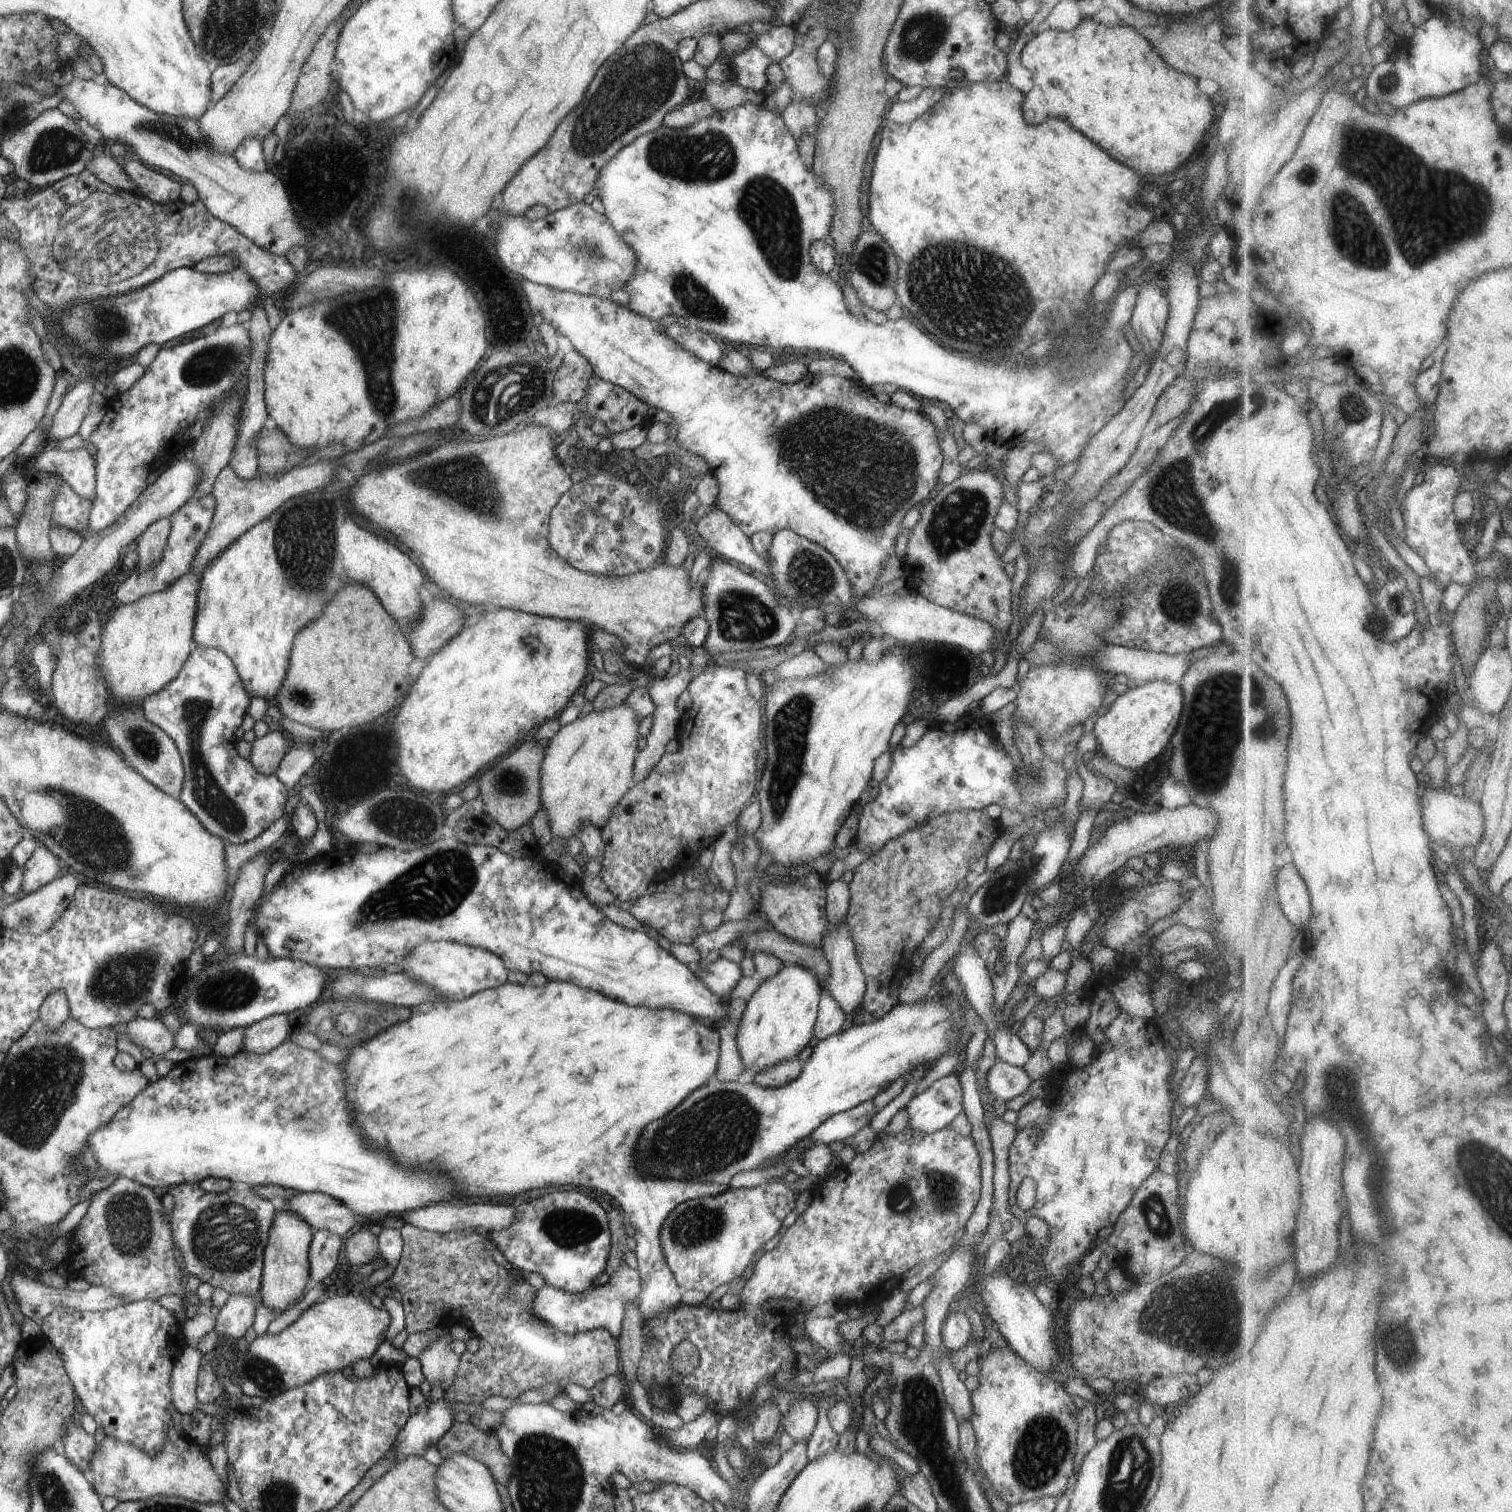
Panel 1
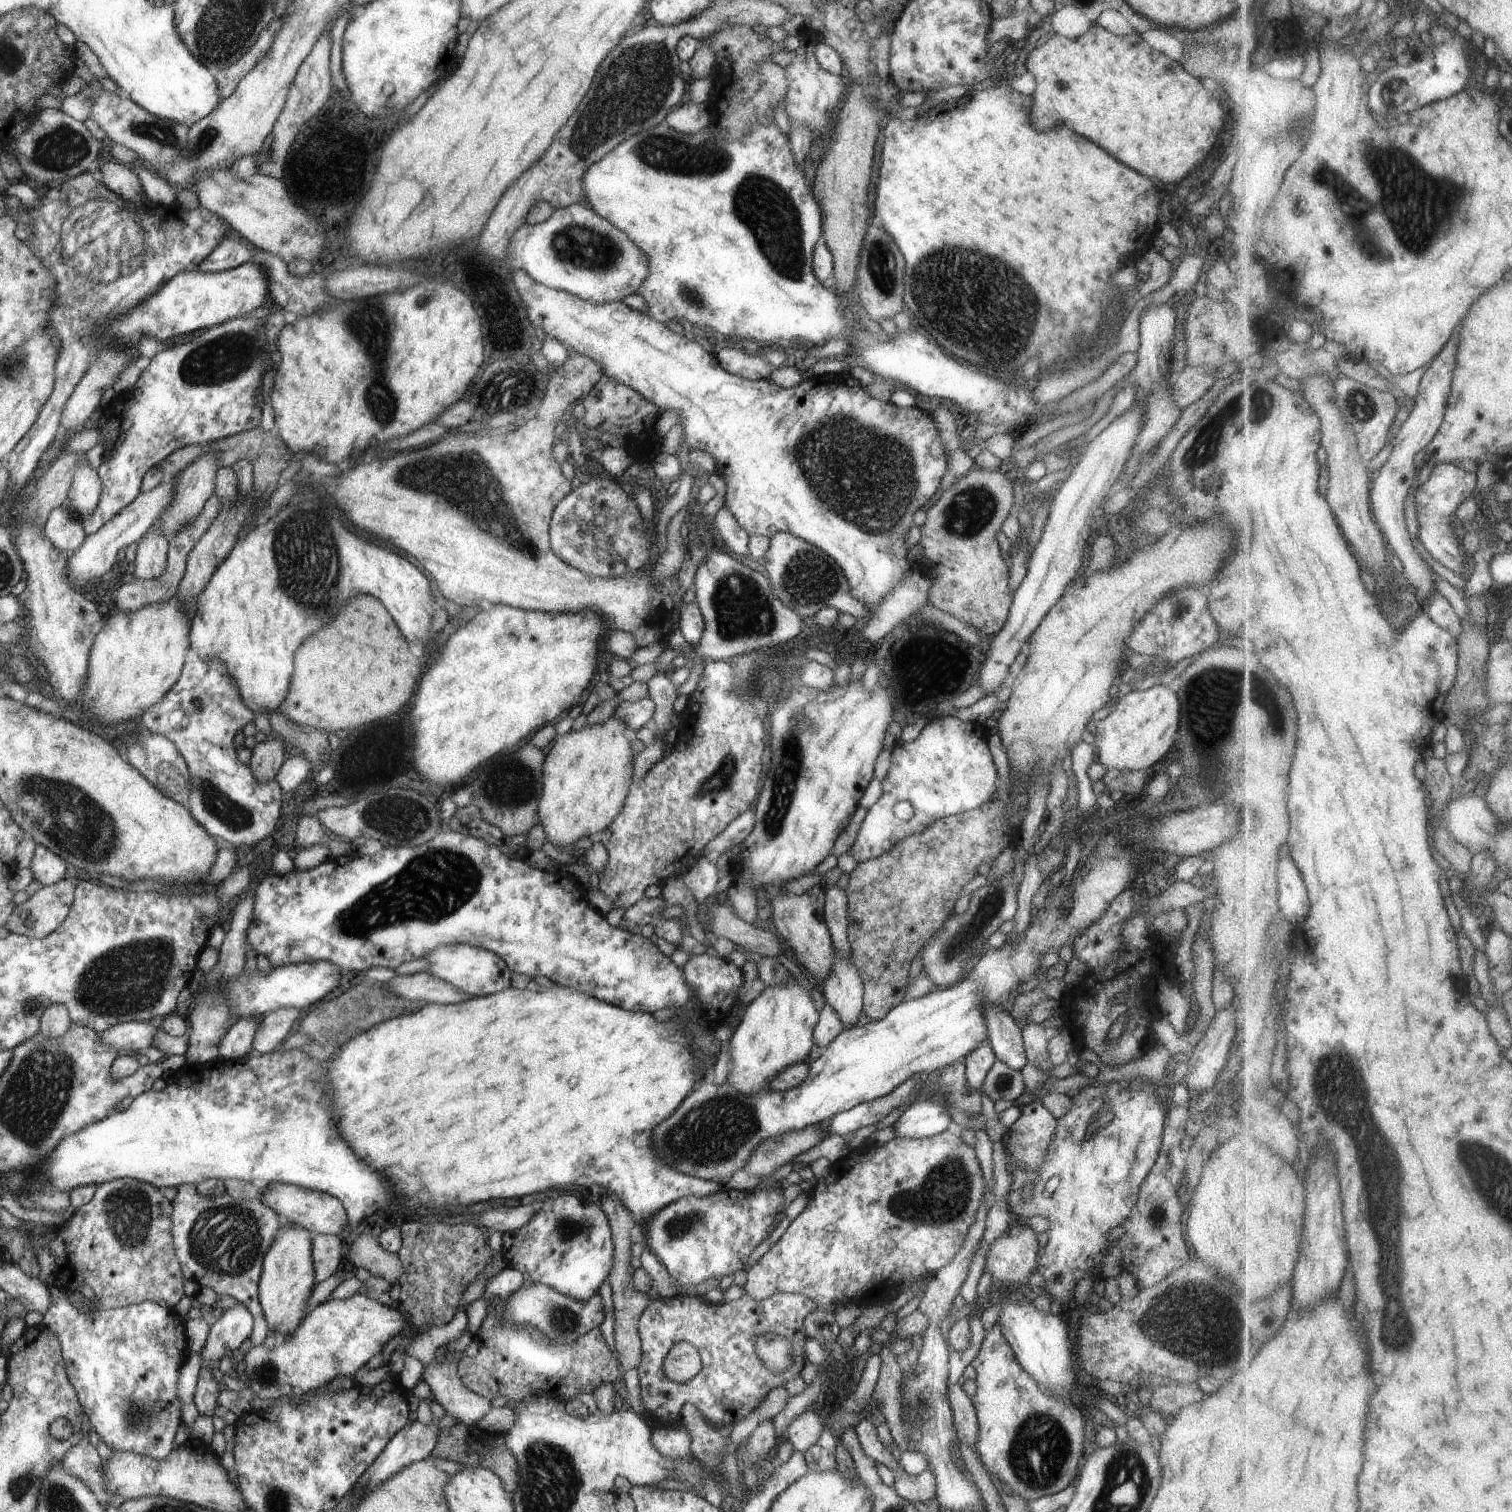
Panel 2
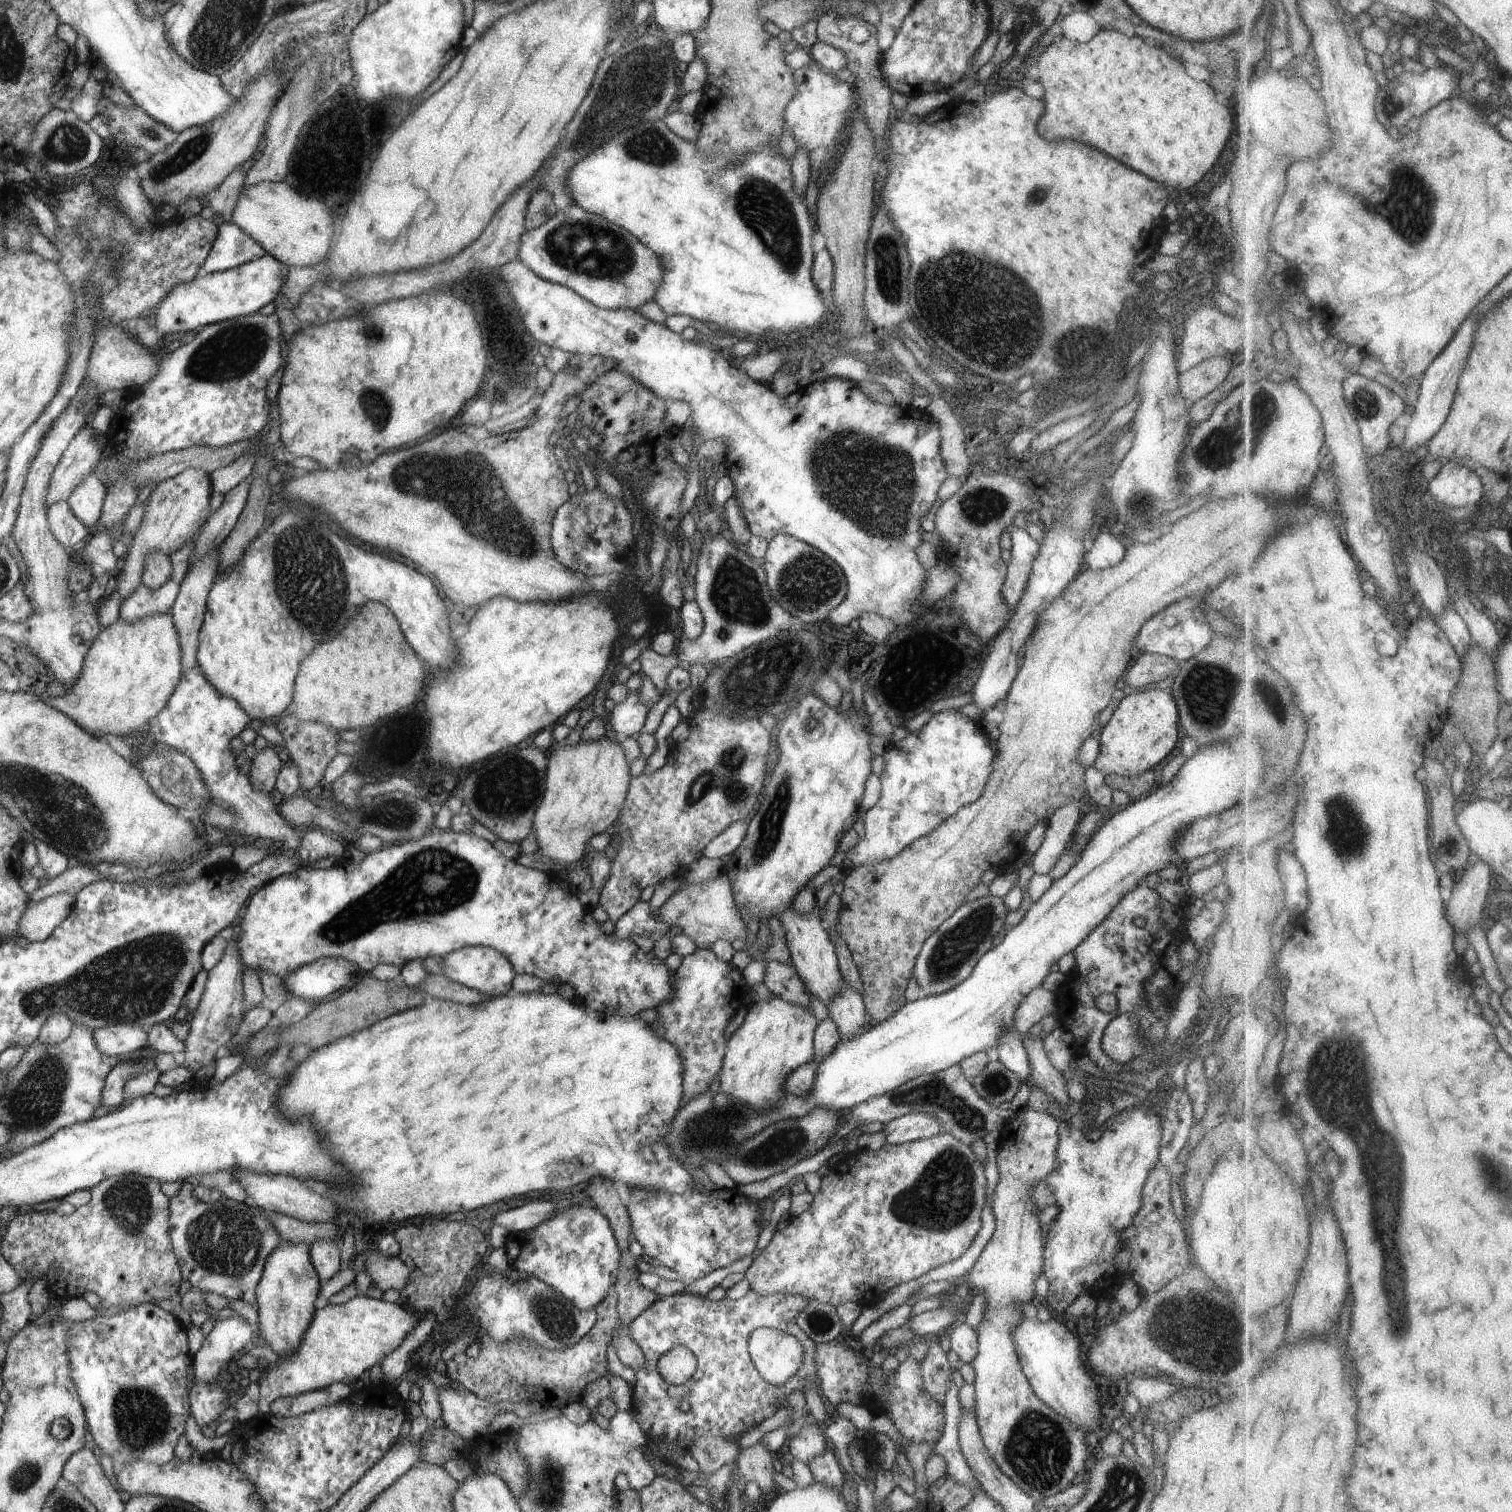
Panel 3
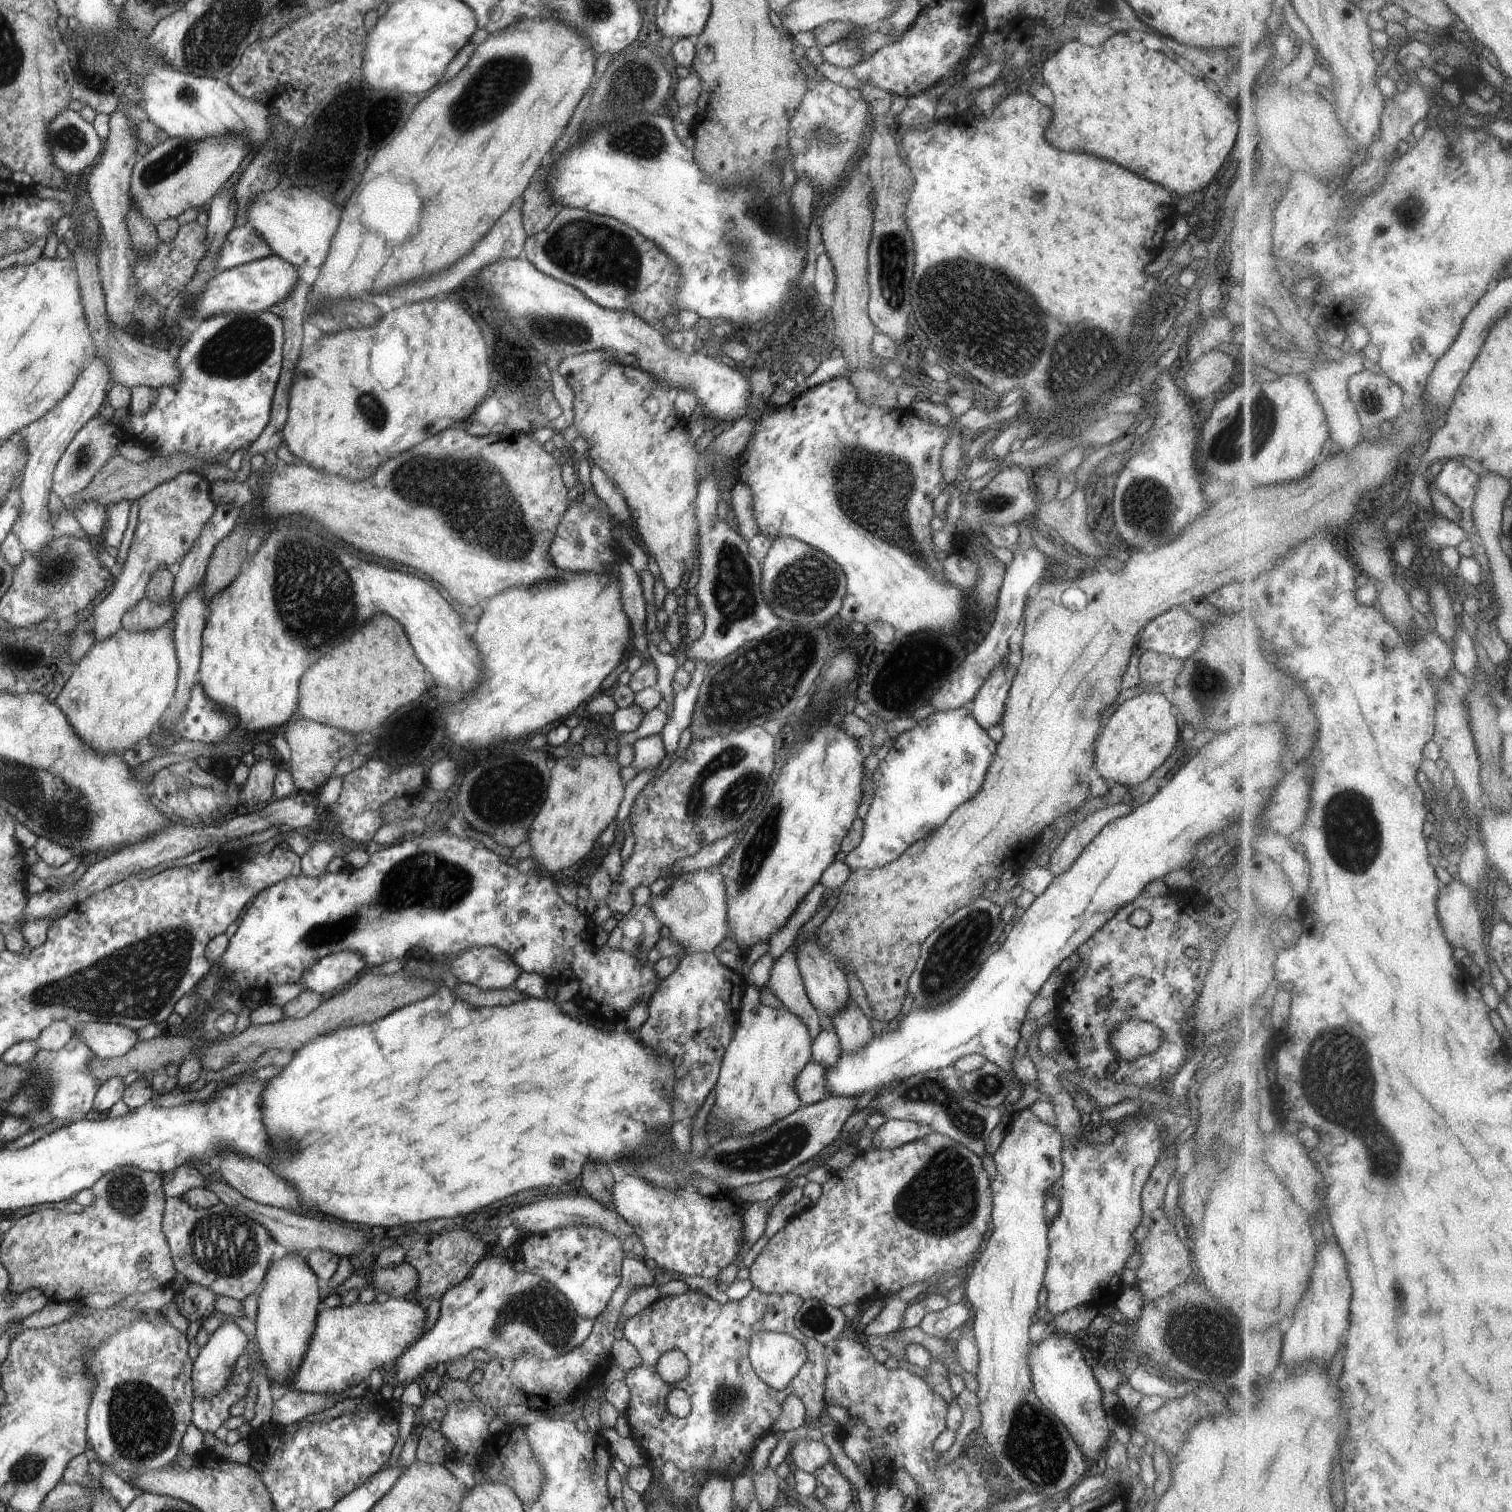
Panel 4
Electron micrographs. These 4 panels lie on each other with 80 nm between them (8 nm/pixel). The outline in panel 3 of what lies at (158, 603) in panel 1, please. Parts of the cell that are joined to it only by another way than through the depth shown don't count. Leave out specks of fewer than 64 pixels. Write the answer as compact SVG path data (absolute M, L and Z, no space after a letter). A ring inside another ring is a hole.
M171 612L152 615L134 624L126 624L119 618L108 628L102 629L95 638L73 686L56 693L56 698L47 701L95 737L112 734L128 738L148 730L153 718L169 704L169 698L173 696L183 674L180 635Z

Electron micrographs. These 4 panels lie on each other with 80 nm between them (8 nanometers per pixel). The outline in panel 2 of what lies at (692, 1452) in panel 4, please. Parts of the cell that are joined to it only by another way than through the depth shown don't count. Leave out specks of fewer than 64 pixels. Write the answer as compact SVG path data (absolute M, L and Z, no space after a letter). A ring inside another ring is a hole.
M748 1293L740 1299L731 1302L713 1304L699 1295L680 1294L669 1299L656 1299L650 1301L646 1310L640 1315L638 1332L641 1340L641 1361L637 1366L641 1386L642 1406L644 1412L648 1412L655 1421L648 1422L652 1427L674 1427L681 1422L681 1409L686 1403L693 1404L702 1415L705 1422L714 1428L720 1428L731 1424L734 1426L740 1420L744 1420L750 1412L760 1408L762 1401L768 1396L770 1390L784 1387L789 1380L800 1377L804 1364L808 1361L805 1353L805 1342L809 1336L804 1330L803 1320L818 1305L810 1298L803 1297L798 1293L776 1293L764 1300L757 1301ZM775 1332L790 1340L793 1346L793 1360L791 1366L783 1373L777 1374L769 1371L758 1358L755 1351L755 1340L758 1336ZM684 1341L690 1343L698 1350L701 1358L701 1369L692 1380L685 1383L667 1382L663 1374L663 1360L670 1348L676 1343Z

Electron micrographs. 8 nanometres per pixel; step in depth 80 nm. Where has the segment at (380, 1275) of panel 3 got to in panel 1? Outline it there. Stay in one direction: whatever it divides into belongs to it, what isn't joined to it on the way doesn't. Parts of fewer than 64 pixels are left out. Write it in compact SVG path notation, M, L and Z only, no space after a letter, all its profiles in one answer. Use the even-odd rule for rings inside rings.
M362 1229L352 1234L346 1240L344 1256L348 1266L352 1267L361 1267L372 1261L376 1262L376 1259L381 1256L377 1236L370 1233L369 1229Z

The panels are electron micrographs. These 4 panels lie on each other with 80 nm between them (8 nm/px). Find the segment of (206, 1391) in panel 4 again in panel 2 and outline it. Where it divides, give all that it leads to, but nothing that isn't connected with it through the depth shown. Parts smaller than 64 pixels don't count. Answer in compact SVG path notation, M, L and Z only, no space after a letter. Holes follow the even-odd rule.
M242 1303L225 1310L210 1327L206 1344L199 1352L203 1366L218 1375L221 1358L243 1348L252 1331L253 1316Z

